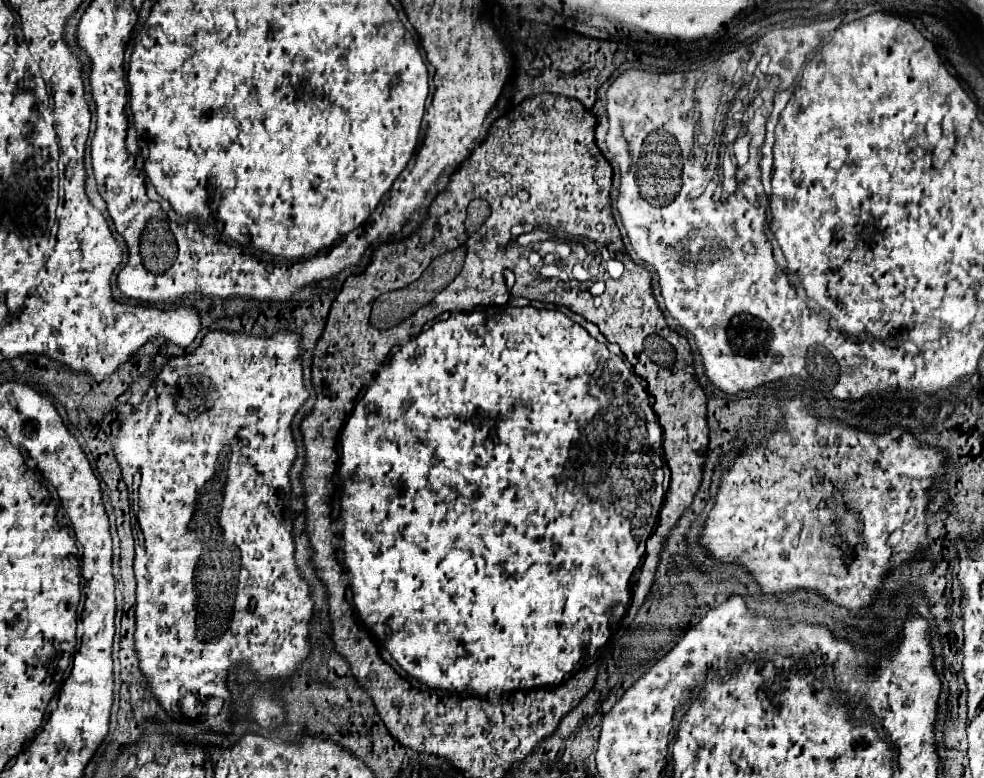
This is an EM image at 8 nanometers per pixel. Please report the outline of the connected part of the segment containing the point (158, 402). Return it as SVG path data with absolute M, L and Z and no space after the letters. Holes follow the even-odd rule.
M212 331L196 351L172 359L162 369L138 411L122 421L120 435L114 443L114 453L126 483L132 483L132 477L140 473L138 525L146 539L144 551L148 559L134 561L138 583L136 653L154 697L172 715L174 705L178 705L182 715L194 719L204 711L200 701L208 695L230 703L226 675L236 663L248 663L260 673L262 681L268 681L292 675L298 663L308 655L308 621L312 617L310 587L296 569L292 519L284 515L284 495L290 493L288 473L296 457L290 423L308 397L302 383L302 363L296 357L296 333L276 333L272 339L262 339ZM174 395L178 395L178 399L202 399L206 409L190 417L178 411ZM218 481L222 481L224 487L218 511L202 515L206 529L192 527L198 501L206 493L204 489L218 485Z

